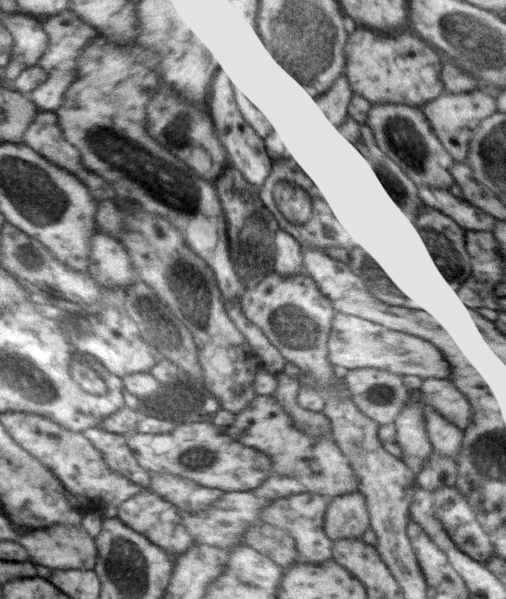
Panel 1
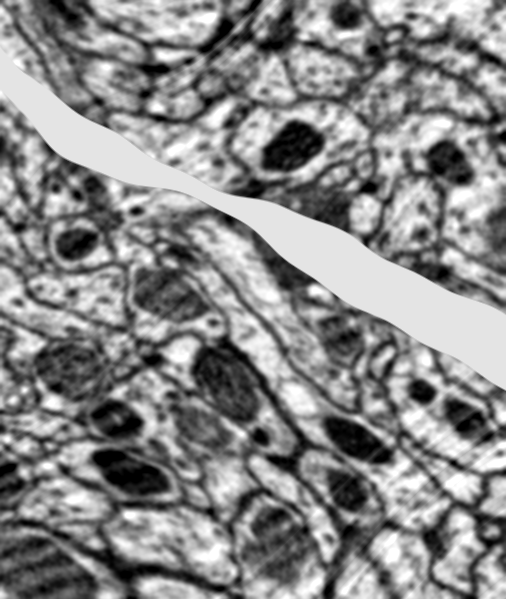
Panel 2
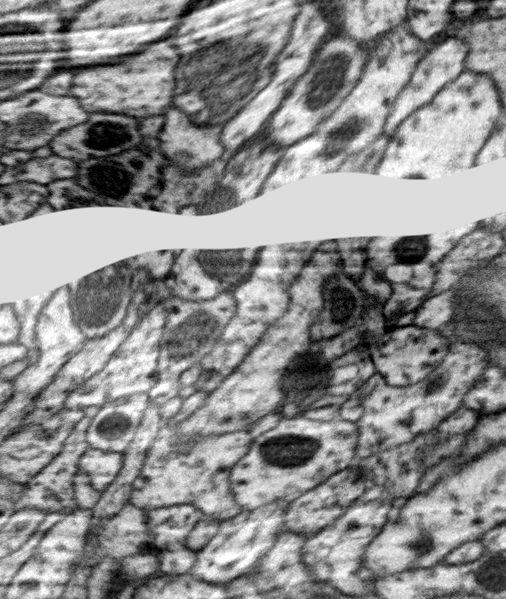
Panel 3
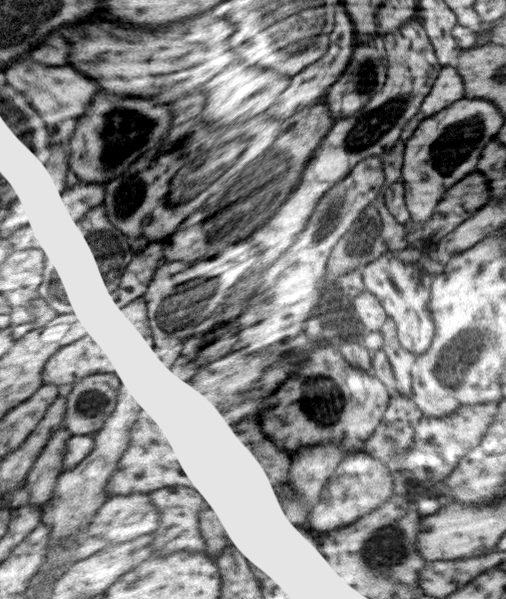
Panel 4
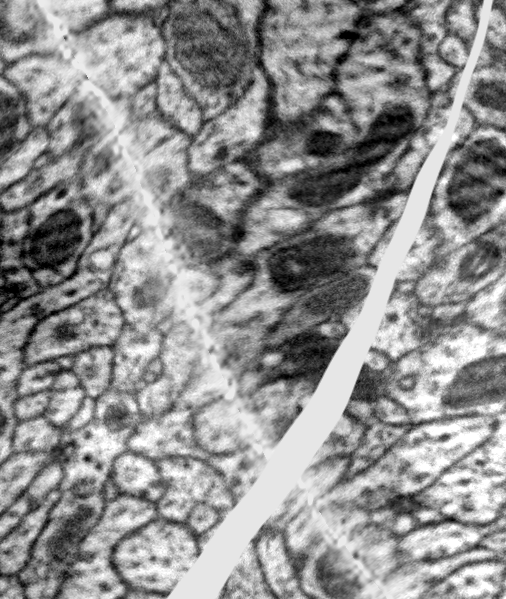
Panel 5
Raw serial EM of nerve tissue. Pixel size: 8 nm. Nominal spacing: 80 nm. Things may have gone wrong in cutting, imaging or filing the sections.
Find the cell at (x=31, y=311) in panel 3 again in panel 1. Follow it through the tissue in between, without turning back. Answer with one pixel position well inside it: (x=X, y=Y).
(x=476, y=293)

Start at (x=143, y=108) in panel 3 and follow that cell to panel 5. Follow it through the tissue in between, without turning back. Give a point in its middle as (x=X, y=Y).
(x=115, y=54)

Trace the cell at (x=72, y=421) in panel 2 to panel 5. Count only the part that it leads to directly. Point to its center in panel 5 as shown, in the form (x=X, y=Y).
(x=23, y=195)

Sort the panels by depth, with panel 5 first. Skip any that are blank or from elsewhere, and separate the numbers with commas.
5, 1, 4, 2, 3

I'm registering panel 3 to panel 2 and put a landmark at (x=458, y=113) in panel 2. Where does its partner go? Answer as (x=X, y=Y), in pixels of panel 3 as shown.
(x=446, y=419)

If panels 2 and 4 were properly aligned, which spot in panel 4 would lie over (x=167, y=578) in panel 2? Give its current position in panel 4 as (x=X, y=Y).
(x=134, y=27)

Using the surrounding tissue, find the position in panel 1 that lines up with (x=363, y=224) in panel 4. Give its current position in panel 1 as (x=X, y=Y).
(x=156, y=304)

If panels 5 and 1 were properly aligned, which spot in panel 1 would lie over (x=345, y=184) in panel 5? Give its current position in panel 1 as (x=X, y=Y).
(x=156, y=184)

